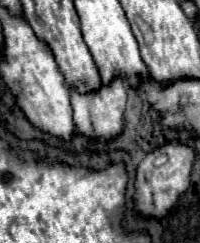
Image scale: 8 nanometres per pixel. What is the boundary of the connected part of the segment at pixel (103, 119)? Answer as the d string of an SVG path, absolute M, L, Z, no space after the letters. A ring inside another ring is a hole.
M113 78L109 84L101 84L101 88L93 92L79 92L71 88L77 132L99 140L109 140L121 134L125 102L127 94L121 78Z

